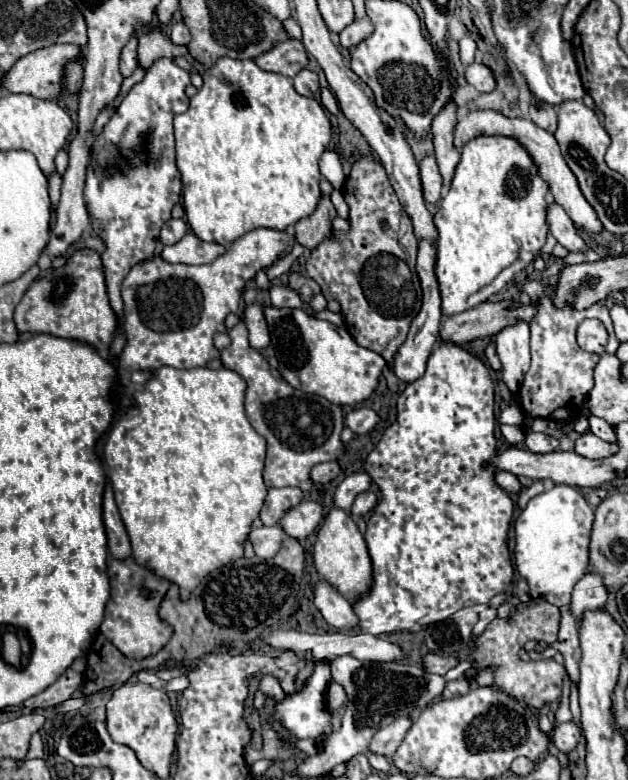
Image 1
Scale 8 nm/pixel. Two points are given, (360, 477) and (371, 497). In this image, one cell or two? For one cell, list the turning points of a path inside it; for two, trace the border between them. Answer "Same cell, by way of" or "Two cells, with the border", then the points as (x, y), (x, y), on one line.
Two cells, with the border (352, 515), (352, 503), (354, 503), (355, 498), (357, 498), (357, 496), (361, 494), (361, 492), (366, 492), (368, 489), (373, 488)

